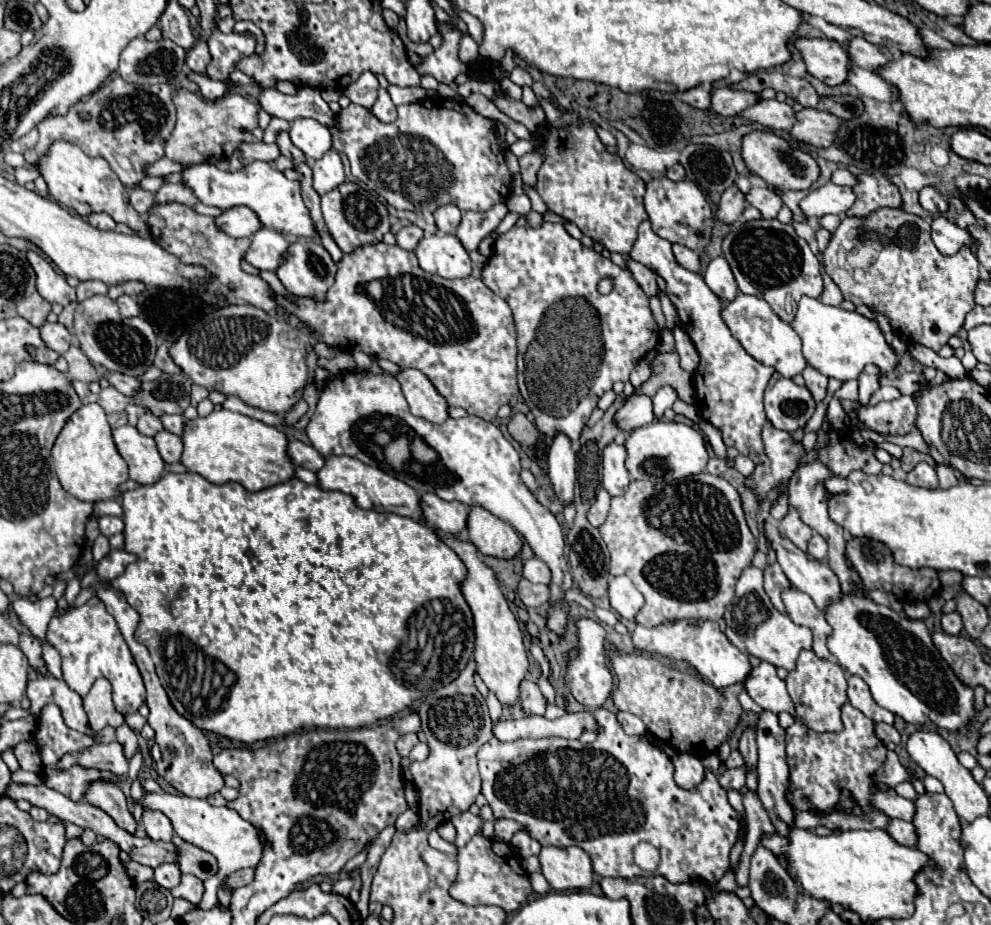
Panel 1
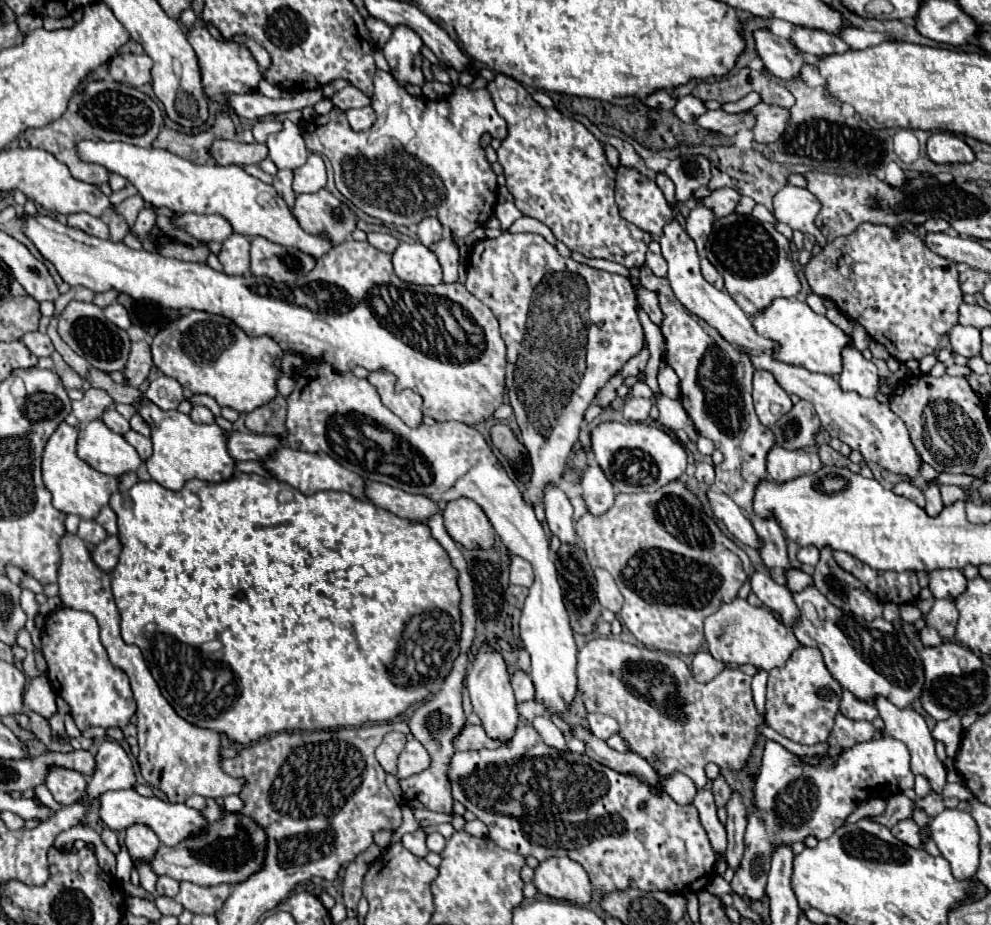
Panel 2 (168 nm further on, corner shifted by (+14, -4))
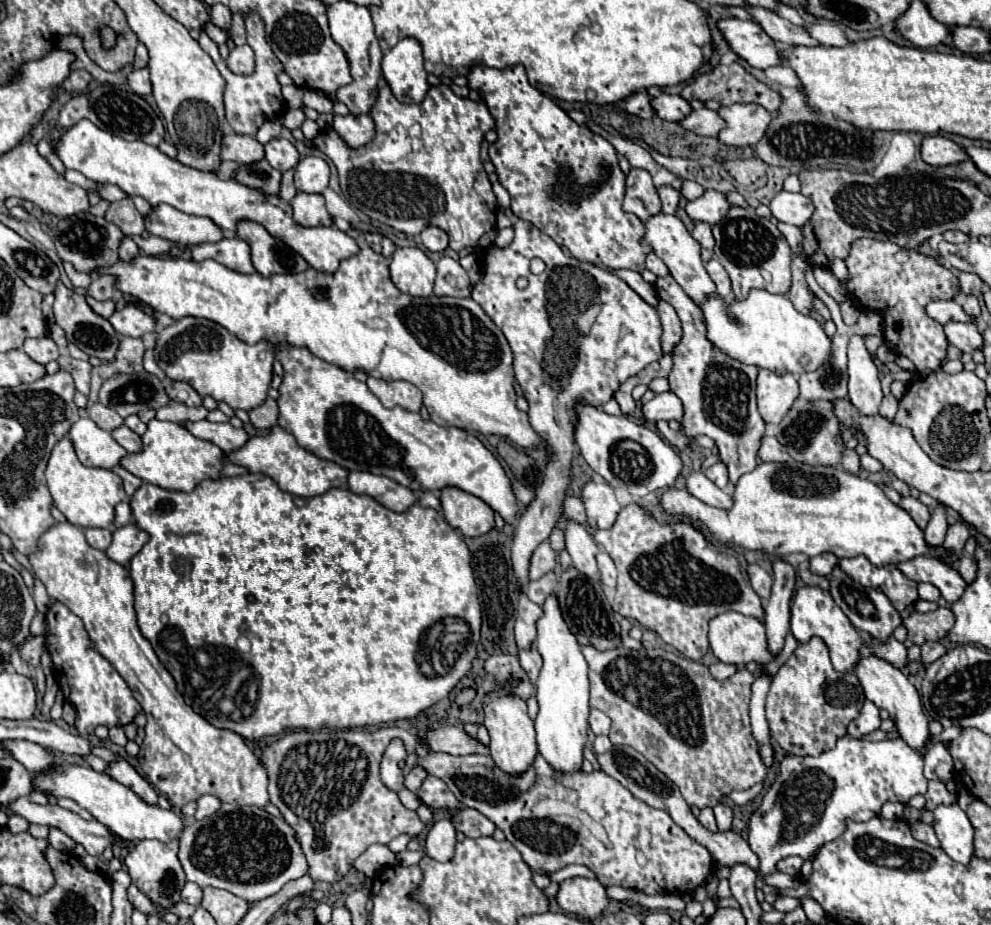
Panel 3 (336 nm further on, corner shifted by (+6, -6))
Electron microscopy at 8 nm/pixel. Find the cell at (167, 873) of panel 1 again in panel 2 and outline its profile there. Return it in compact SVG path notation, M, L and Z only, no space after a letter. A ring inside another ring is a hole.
M160 876L158 878L158 894L162 896L176 896L180 890L180 882L174 880L174 878L168 878L168 876Z

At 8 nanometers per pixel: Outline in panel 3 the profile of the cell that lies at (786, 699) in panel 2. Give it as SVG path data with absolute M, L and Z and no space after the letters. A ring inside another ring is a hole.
M812 638L806 644L798 644L788 662L772 678L772 686L766 698L766 720L770 722L772 738L788 752L798 756L818 756L832 750L840 738L846 736L846 726L858 716L864 702L864 692L856 674L840 674L832 668L830 654L822 638Z

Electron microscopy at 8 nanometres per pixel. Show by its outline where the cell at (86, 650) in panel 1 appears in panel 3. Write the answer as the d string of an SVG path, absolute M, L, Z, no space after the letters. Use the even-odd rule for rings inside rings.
M54 602L48 612L48 634L46 644L48 652L54 662L54 674L58 680L58 686L62 688L68 702L74 704L78 712L76 730L80 734L92 734L96 726L126 726L134 722L136 714L142 712L140 704L132 696L132 690L122 680L122 676L116 672L113 666L96 650L93 642L89 639L82 620L74 616L64 604Z

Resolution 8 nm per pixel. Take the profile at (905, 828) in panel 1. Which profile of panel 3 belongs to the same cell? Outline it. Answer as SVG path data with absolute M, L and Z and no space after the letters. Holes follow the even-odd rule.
M914 822L914 824L910 826L910 830L912 830L914 838L918 838L920 842L926 842L926 844L930 844L930 846L940 846L940 842L938 842L932 826L928 826L928 824L924 824L924 822Z

